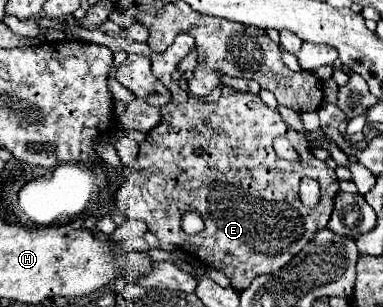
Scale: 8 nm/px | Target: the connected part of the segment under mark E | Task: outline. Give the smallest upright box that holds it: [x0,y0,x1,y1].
[37,17,339,291]

